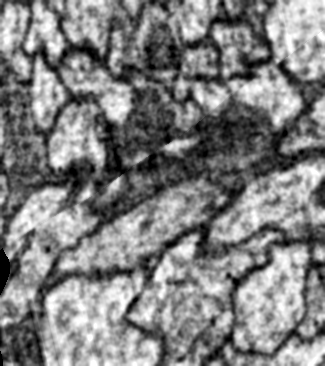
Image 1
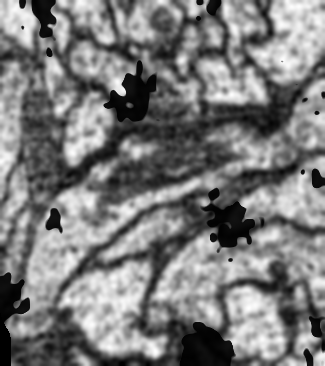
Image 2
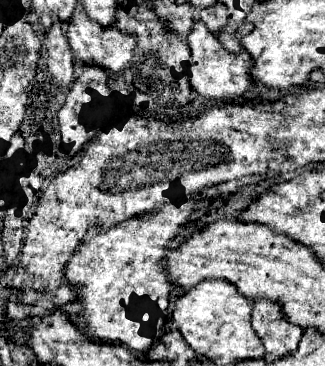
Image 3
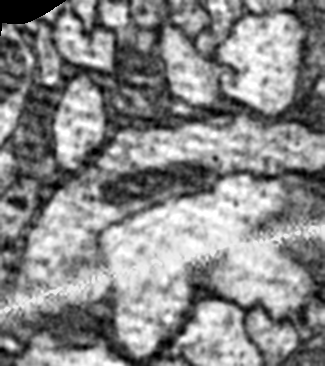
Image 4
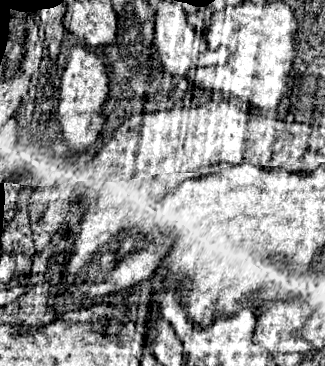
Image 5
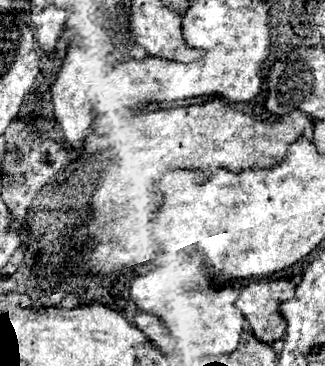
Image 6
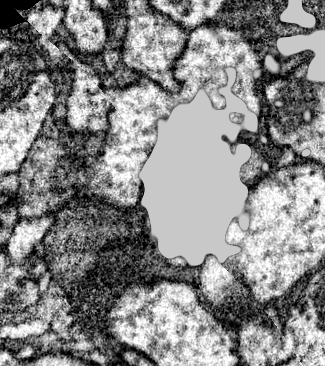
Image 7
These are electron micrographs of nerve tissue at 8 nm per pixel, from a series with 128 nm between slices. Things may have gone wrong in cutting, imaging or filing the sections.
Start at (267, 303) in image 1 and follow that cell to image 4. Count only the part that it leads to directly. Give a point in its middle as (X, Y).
(216, 338)

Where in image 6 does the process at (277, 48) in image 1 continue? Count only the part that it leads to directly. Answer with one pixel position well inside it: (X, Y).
(235, 29)

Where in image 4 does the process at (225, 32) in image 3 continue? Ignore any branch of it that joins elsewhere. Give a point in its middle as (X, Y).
(225, 8)

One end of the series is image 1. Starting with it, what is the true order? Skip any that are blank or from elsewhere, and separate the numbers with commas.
1, 2, 3, 4, 5, 6, 7

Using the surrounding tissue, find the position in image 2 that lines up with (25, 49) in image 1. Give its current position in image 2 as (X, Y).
(36, 55)

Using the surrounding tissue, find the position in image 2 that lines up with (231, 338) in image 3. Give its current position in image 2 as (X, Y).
(245, 340)

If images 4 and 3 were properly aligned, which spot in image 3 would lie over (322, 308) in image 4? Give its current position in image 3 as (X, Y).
(316, 295)

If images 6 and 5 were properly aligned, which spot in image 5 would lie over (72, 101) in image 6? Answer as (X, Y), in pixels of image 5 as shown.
(76, 89)

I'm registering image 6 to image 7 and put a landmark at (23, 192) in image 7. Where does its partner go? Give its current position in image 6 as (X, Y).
(3, 161)

